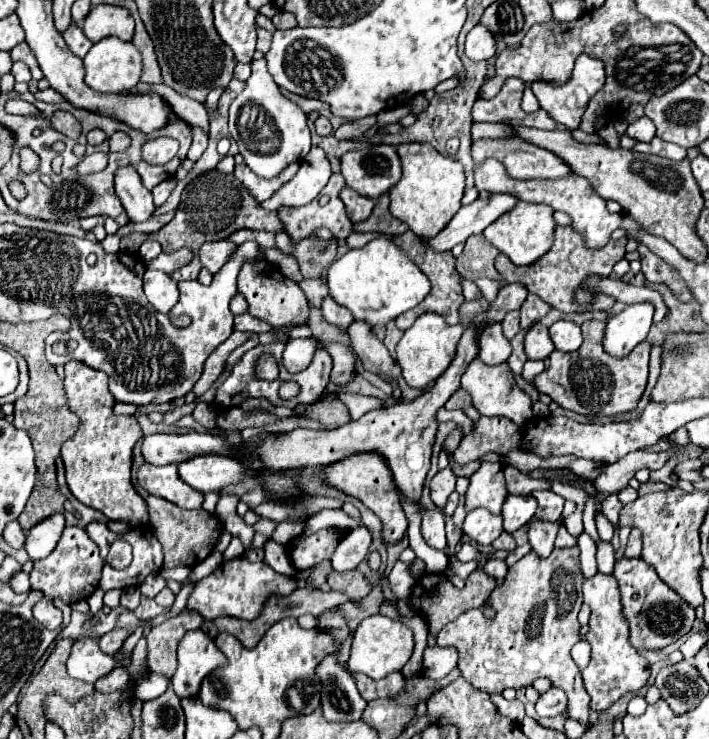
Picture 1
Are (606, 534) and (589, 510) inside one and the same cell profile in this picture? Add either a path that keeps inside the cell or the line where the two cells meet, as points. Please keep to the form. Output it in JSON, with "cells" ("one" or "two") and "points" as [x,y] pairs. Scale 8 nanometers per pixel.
{"cells":"two","points":[[597,512],[596,525],[598,528],[598,535],[600,535],[600,540]]}

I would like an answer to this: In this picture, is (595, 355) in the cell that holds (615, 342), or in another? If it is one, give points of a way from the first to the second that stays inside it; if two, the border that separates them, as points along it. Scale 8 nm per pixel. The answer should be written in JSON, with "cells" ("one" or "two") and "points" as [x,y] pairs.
{"cells":"two","points":[[606,322],[603,346],[614,357],[622,358],[629,355],[636,345],[646,340]]}

